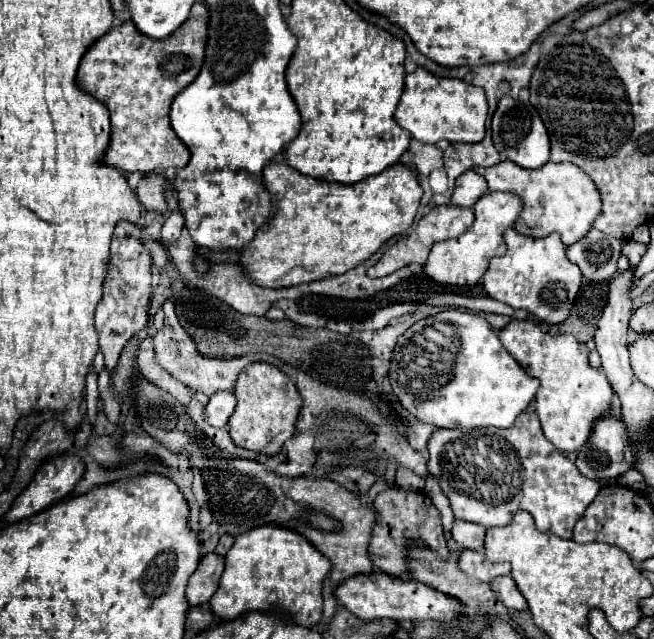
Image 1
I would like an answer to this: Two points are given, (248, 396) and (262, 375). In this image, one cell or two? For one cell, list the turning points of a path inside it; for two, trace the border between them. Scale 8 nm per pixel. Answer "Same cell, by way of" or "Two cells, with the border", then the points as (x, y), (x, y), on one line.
Same cell, by way of (258, 386)

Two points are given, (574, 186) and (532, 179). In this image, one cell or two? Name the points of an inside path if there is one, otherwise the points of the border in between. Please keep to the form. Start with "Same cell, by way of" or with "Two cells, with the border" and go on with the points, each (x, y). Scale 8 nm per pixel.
Same cell, by way of (553, 176)

